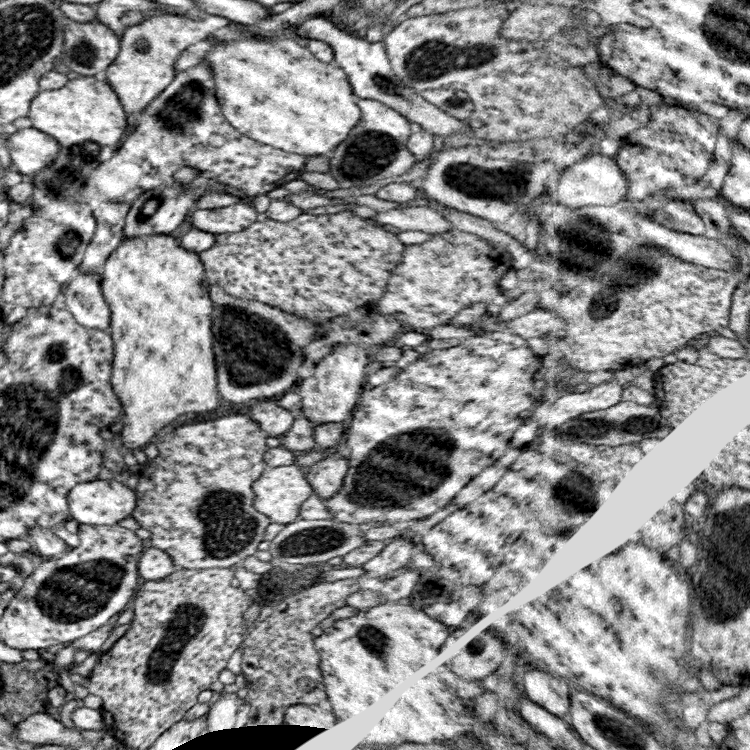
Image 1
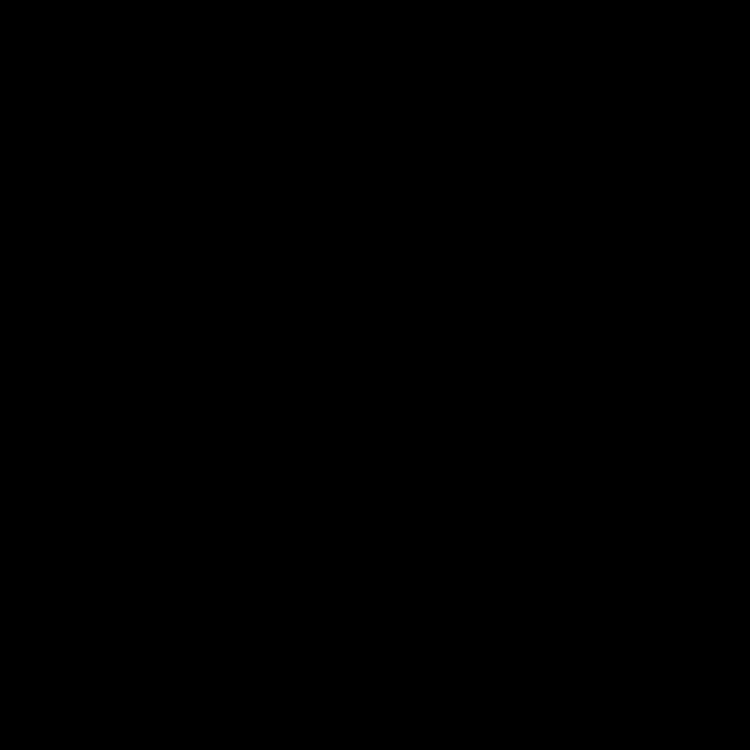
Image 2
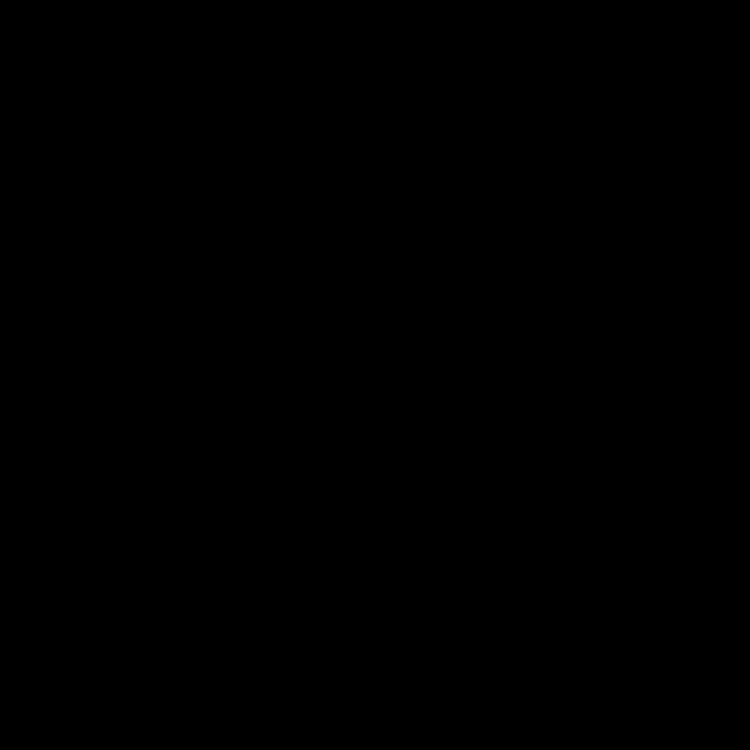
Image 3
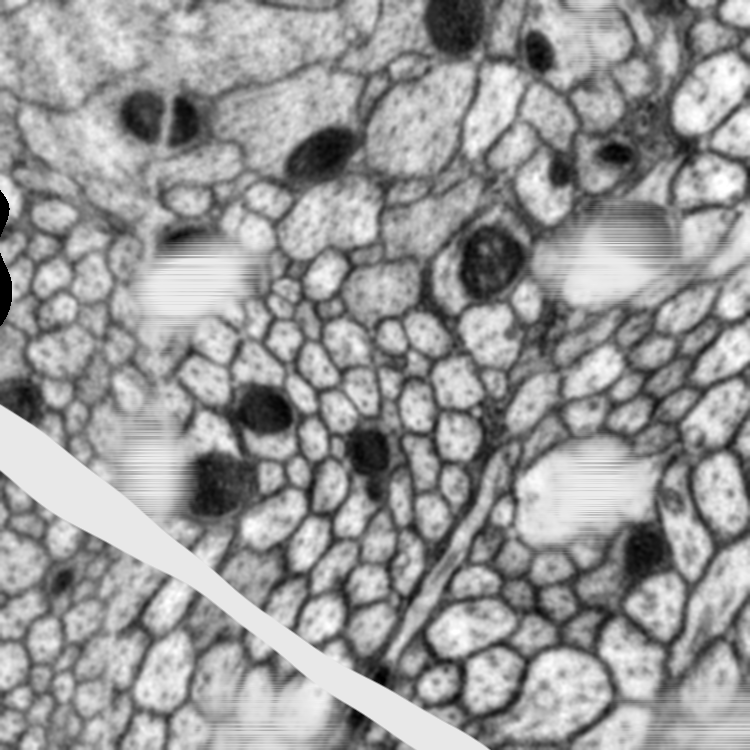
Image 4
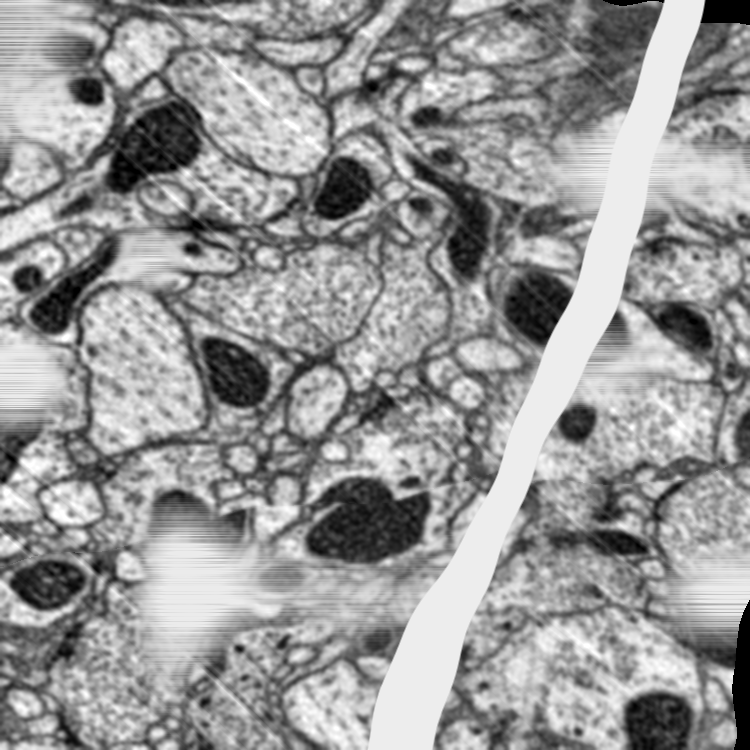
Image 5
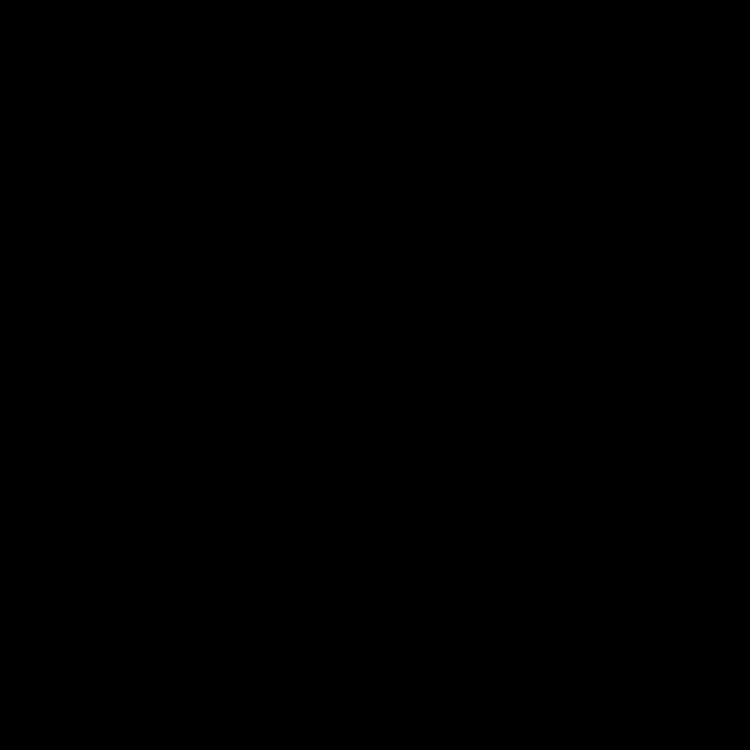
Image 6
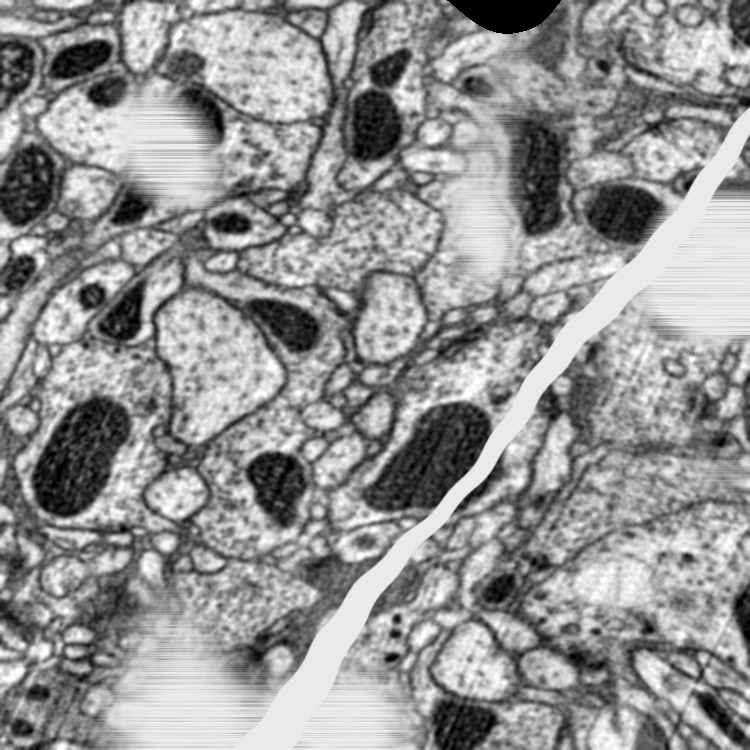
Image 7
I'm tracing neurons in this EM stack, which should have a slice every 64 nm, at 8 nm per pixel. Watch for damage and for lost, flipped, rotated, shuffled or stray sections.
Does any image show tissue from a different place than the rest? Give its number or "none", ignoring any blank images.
4

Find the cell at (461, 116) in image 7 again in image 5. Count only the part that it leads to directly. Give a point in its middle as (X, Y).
(422, 217)

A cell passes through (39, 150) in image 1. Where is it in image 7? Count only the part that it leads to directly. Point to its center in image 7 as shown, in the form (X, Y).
(86, 193)

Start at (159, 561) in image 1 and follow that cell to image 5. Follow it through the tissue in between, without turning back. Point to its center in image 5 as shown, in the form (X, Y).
(127, 566)

